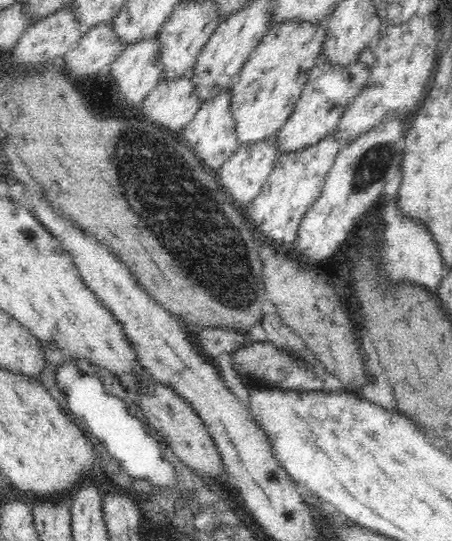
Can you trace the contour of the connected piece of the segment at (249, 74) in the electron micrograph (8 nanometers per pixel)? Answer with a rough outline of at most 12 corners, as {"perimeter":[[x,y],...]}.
{"perimeter":[[327,21],[272,25],[230,91],[241,146],[275,140]]}

